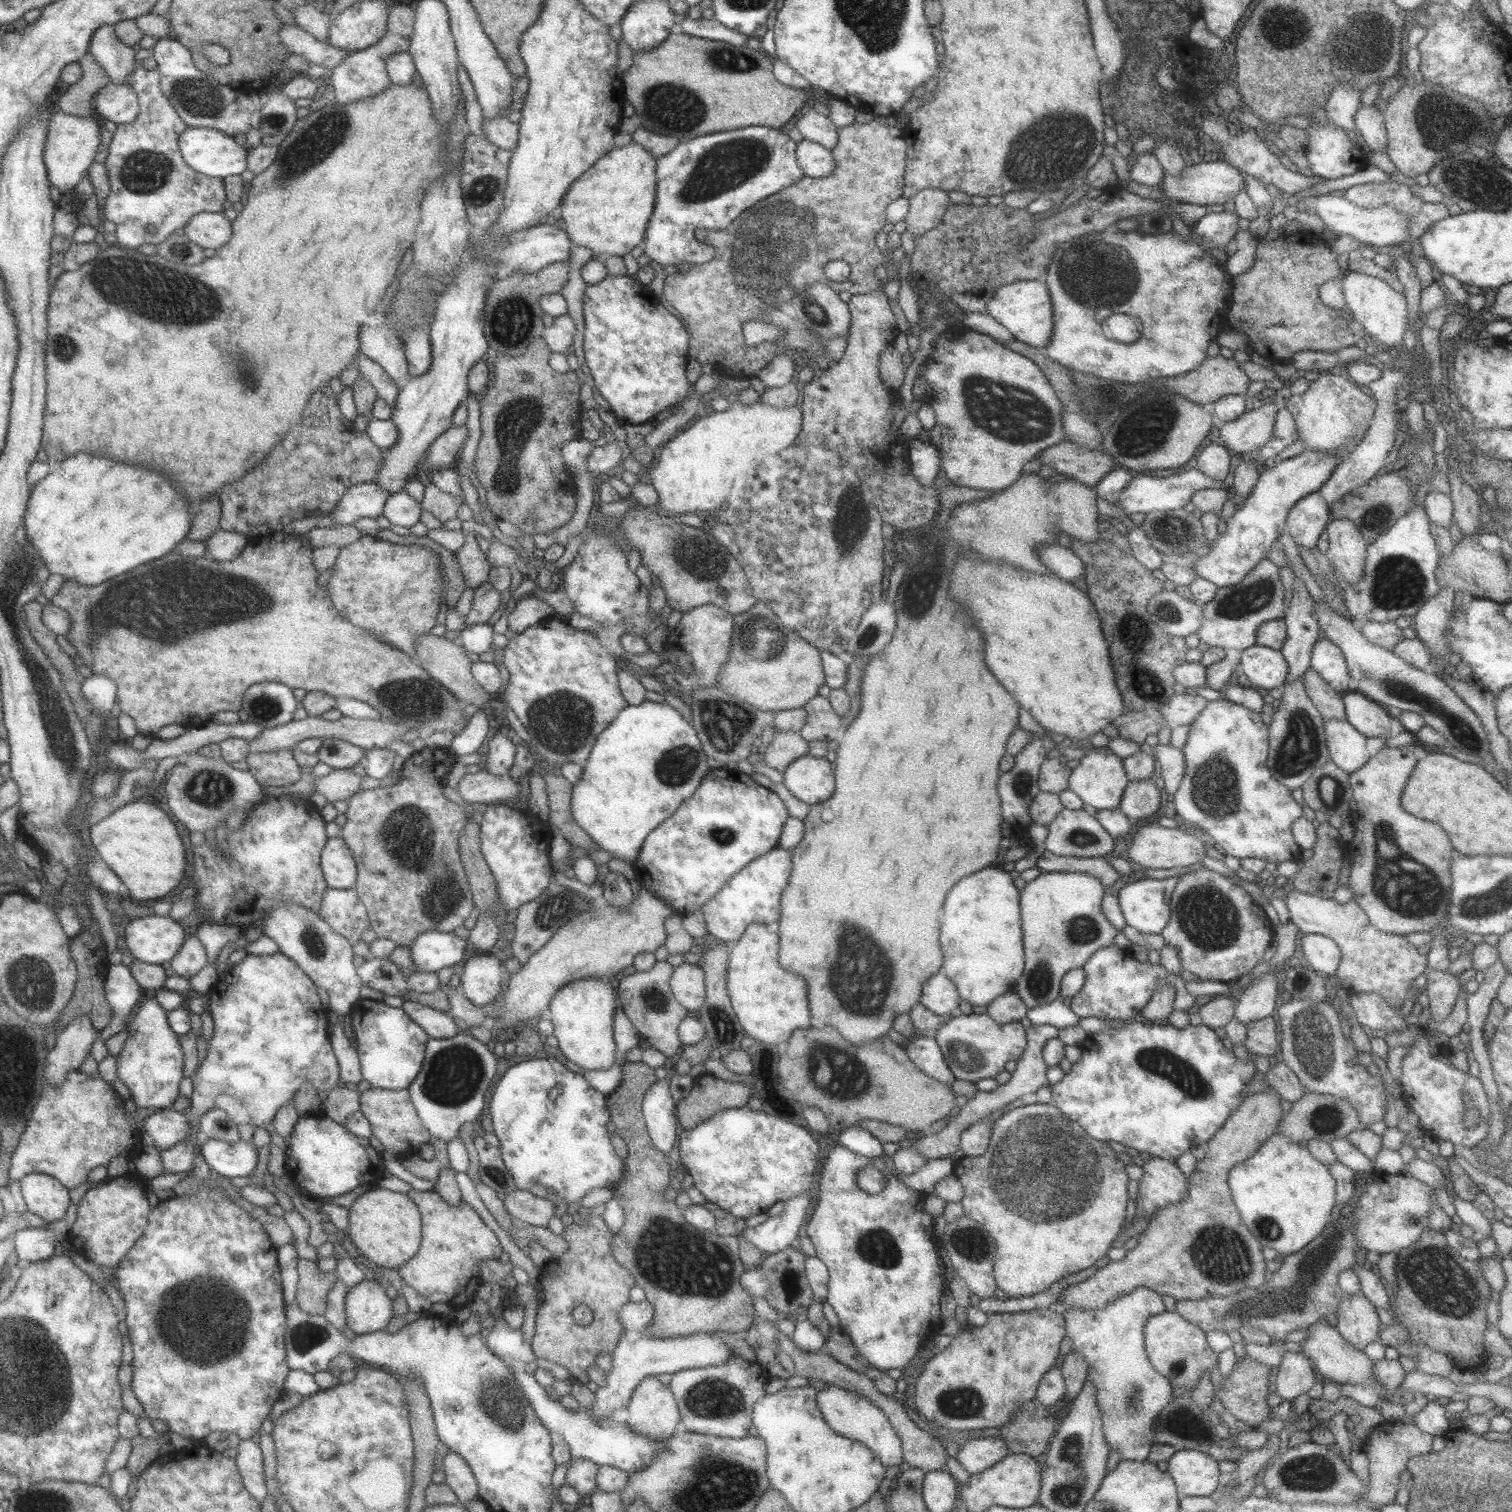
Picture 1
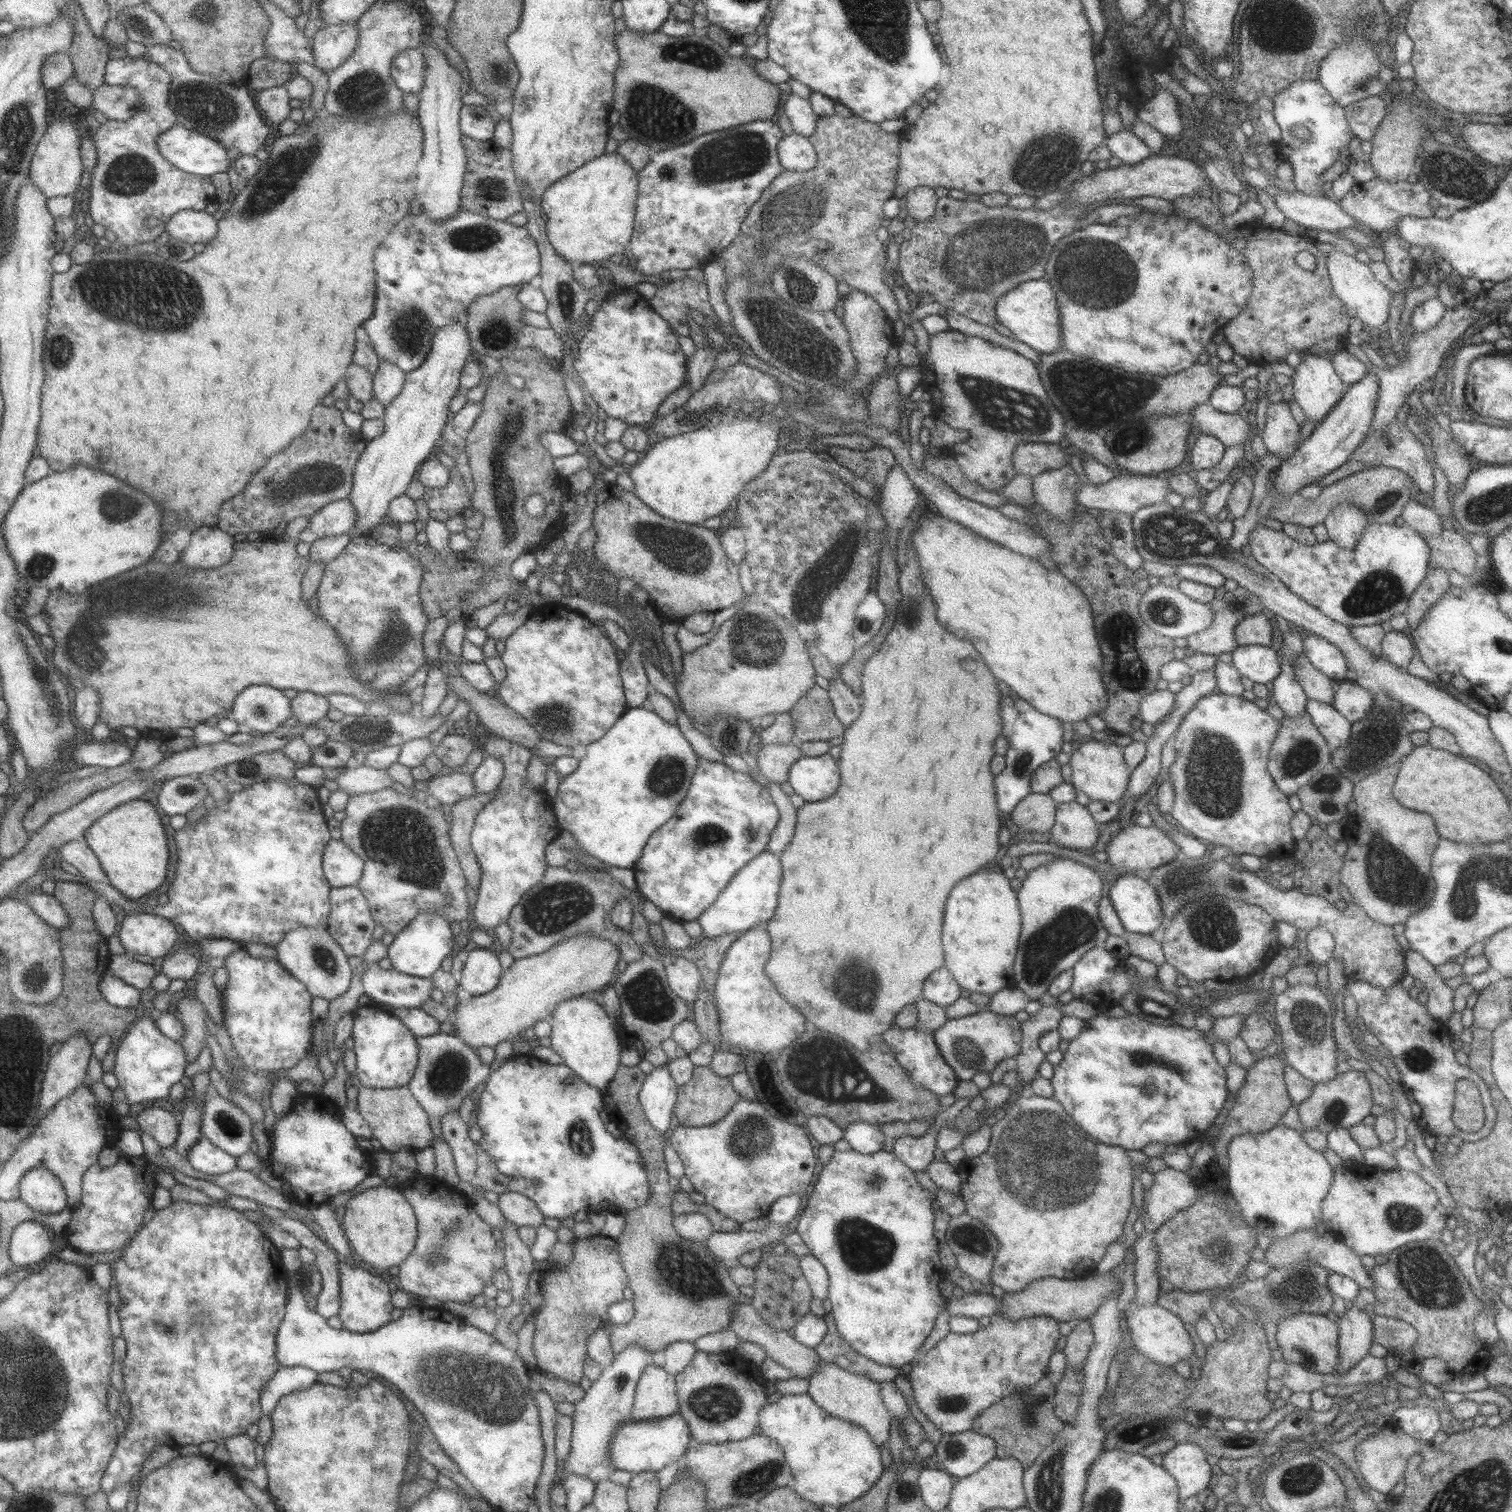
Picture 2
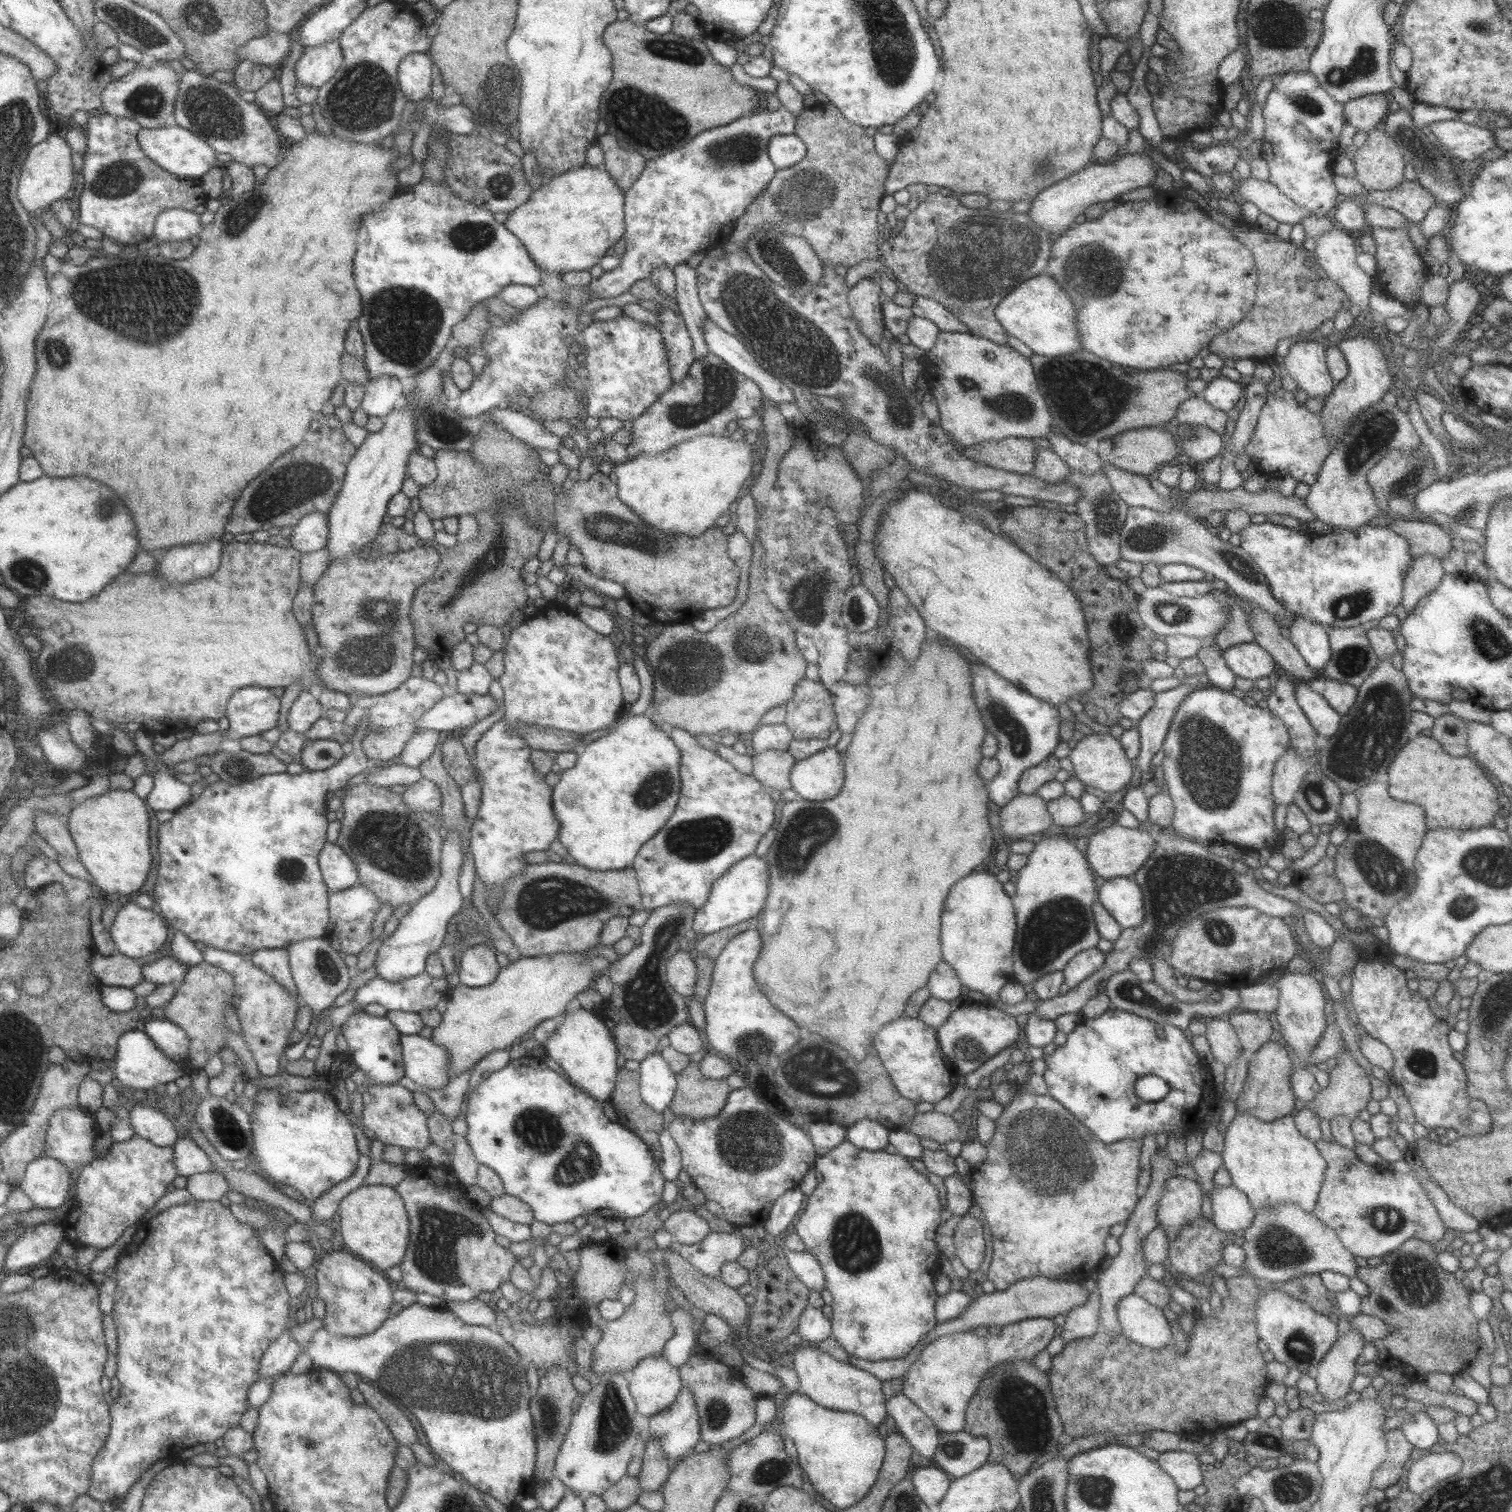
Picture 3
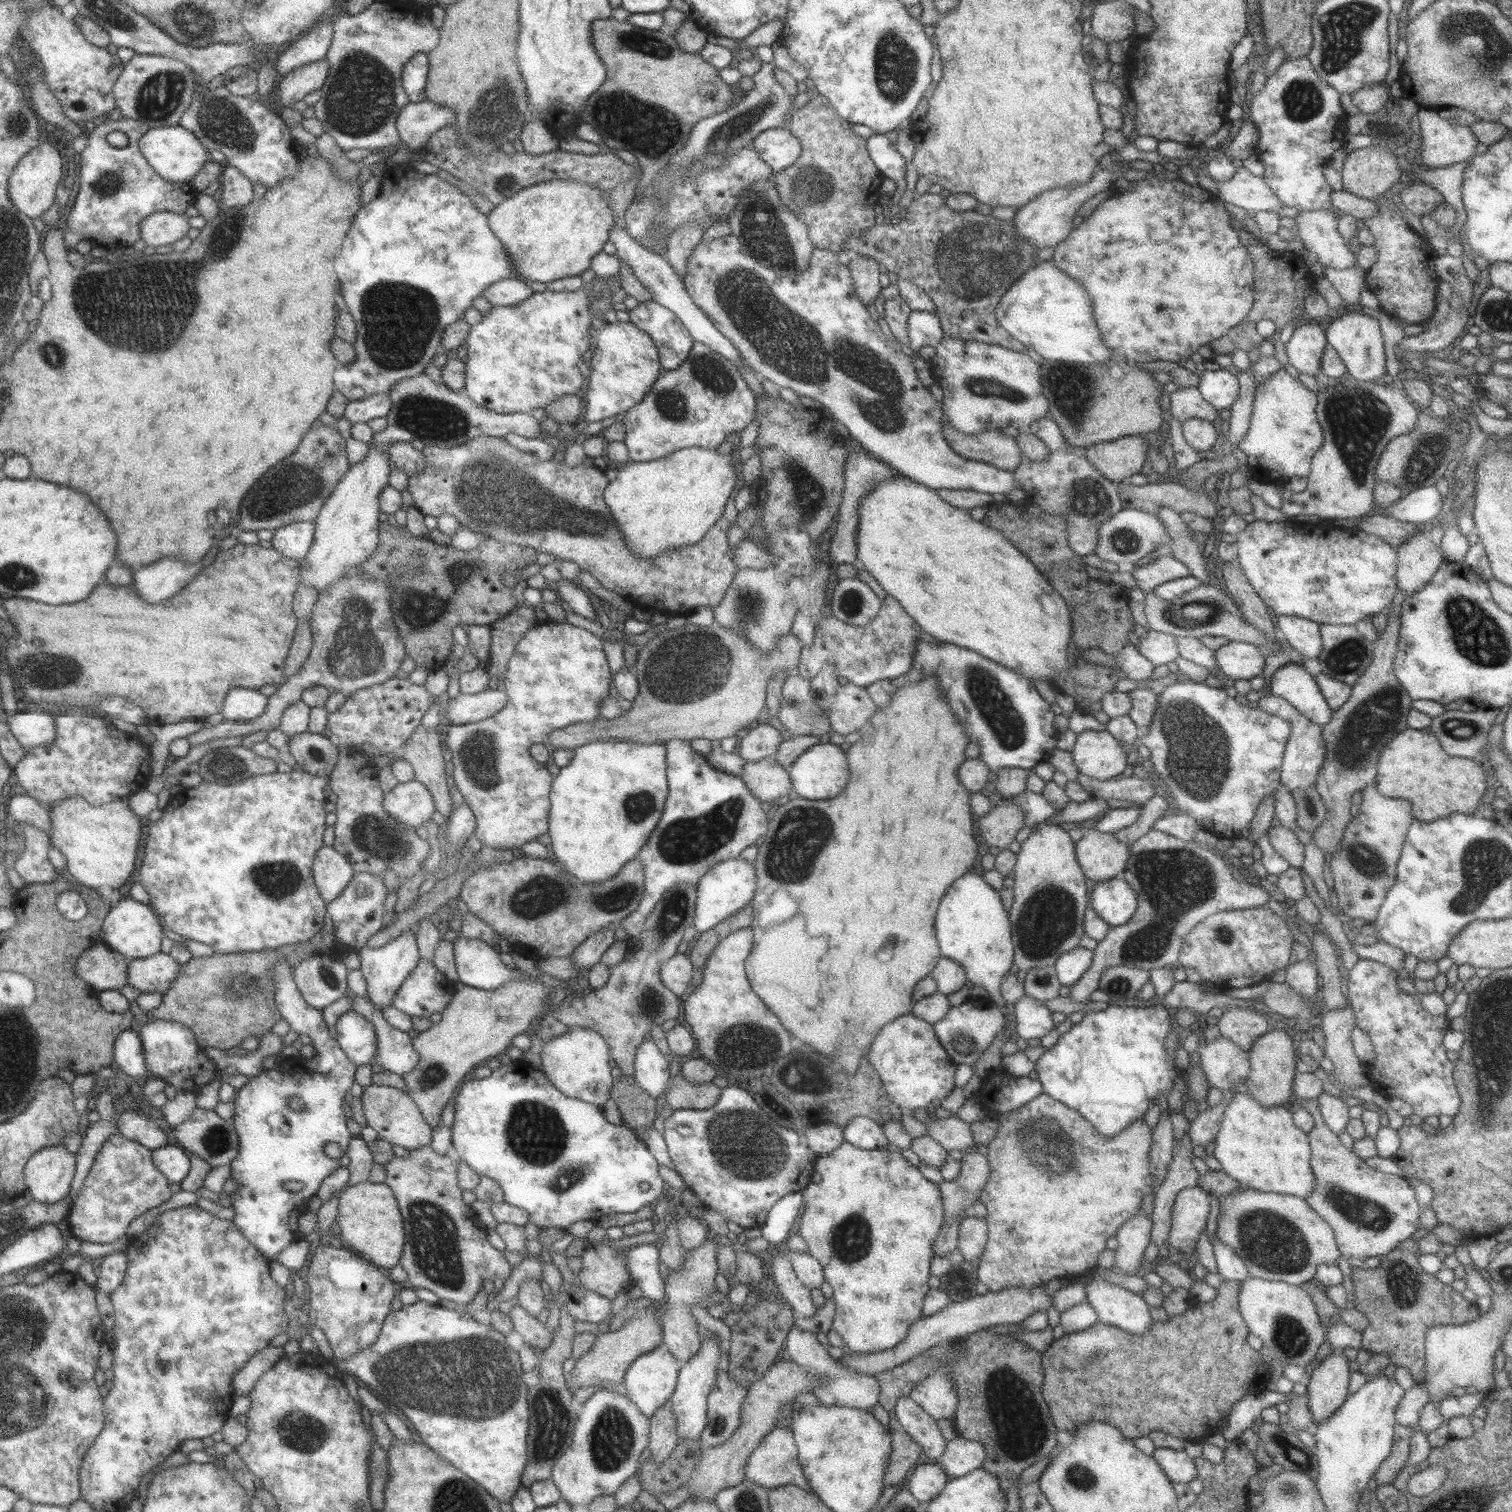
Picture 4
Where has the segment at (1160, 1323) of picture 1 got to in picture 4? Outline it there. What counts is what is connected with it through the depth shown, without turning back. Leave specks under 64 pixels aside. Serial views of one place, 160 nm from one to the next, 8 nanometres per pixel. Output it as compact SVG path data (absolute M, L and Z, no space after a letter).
M1093 1279L1085 1286L1086 1301L1098 1313L1098 1321L1122 1328L1132 1334L1143 1335L1154 1320L1150 1306L1142 1295L1104 1279Z

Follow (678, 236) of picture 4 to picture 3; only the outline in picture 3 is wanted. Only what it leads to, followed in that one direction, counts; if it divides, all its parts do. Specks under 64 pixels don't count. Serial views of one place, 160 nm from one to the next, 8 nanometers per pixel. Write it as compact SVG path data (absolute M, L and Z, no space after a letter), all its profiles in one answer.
M688 261L673 266L677 282L675 298L679 312L684 317L687 329L693 340L696 357L710 354L706 342L704 342L703 320L707 314L699 299L697 289L697 270L692 268Z

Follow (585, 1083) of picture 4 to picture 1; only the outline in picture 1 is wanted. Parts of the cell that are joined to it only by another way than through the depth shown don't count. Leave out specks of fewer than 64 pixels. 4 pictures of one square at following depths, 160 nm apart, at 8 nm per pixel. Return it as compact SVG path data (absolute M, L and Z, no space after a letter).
M581 978L561 988L551 1000L554 1036L562 1054L584 1071L608 1070L616 1061L614 1011L618 1006L615 980Z

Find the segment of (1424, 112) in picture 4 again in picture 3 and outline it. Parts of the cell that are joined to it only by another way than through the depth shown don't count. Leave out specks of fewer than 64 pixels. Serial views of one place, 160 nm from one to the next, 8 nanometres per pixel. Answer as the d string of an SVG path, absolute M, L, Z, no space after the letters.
M1460 120L1432 122L1426 131L1456 161L1469 162L1496 147L1493 130L1479 128Z

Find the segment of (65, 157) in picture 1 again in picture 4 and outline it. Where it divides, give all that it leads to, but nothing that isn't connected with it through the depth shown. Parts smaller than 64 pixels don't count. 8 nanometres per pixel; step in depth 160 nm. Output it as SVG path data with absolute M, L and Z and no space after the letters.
M45 139L43 144L25 156L12 175L10 196L20 211L32 219L40 219L56 202L59 184L64 180L64 158L56 148L56 140Z

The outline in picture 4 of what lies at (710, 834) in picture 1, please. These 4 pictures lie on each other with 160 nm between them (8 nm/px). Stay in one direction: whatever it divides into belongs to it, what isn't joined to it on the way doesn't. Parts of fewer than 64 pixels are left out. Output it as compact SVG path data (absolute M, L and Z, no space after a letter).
M668 740L664 745L669 791L663 815L638 854L645 866L645 891L638 908L619 926L627 932L631 949L639 944L646 919L669 886L677 882L697 886L699 878L716 863L738 858L742 850L767 834L769 826L770 814L764 813L741 775L716 770L704 755L692 749L690 740Z

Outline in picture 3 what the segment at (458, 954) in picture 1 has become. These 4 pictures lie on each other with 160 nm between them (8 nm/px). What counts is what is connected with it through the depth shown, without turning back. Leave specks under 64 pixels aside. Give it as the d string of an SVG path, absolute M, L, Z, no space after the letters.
M447 830L441 844L441 875L434 888L419 898L410 912L399 920L396 930L381 942L379 952L374 959L377 976L388 982L400 982L425 971L426 958L431 952L438 952L449 928L449 920L462 908L464 899L458 889L460 868L465 860L462 836L458 832Z

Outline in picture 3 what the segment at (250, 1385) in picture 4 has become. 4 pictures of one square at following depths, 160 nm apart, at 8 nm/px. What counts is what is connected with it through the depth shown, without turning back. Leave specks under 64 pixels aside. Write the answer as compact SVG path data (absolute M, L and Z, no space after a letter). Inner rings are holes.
M418 1302L403 1307L398 1316L387 1319L372 1334L341 1338L322 1327L314 1331L310 1343L304 1347L300 1347L289 1333L293 1326L302 1322L302 1316L295 1318L295 1324L291 1324L291 1328L287 1328L279 1339L271 1344L269 1351L261 1360L259 1373L262 1379L287 1372L298 1353L306 1351L311 1356L314 1366L339 1372L340 1375L344 1372L354 1372L381 1392L384 1390L384 1395L390 1400L406 1404L406 1412L410 1412L410 1416L416 1416L420 1421L434 1454L440 1456L454 1473L462 1475L478 1490L493 1495L496 1500L514 1510L525 1496L533 1496L538 1486L534 1476L536 1460L534 1424L529 1407L533 1391L525 1379L526 1366L520 1364L519 1353L512 1344L504 1341L499 1331L494 1332L485 1326L466 1324L445 1306L429 1307ZM512 1384L518 1386L518 1394L510 1396L506 1390Z

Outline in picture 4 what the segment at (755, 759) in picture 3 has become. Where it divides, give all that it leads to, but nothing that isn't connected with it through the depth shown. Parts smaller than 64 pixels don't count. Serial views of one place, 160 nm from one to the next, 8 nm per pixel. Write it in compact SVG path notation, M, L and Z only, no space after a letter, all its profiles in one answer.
M775 755L746 762L741 779L760 802L775 802L794 790L789 772L776 762Z

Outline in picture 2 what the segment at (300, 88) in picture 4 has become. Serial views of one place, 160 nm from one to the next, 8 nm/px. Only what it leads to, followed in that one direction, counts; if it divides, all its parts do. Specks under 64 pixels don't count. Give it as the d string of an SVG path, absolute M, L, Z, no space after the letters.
M355 22L323 26L313 40L313 65L329 76L352 56L357 42L358 29Z

